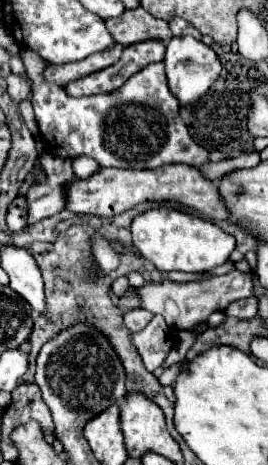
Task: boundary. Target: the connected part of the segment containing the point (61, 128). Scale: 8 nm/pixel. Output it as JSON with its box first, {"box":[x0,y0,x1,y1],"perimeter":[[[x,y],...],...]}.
{"box":[21,49,209,169],"perimeter":[[[21,49],[27,77],[33,87],[33,109],[41,131],[45,151],[57,157],[93,157],[99,167],[115,169],[157,169],[169,163],[203,167],[209,163],[209,151],[197,145],[179,117],[179,101],[169,93],[165,67],[151,63],[121,89],[109,95],[71,97],[63,87],[43,79],[45,61],[33,49]]]}

